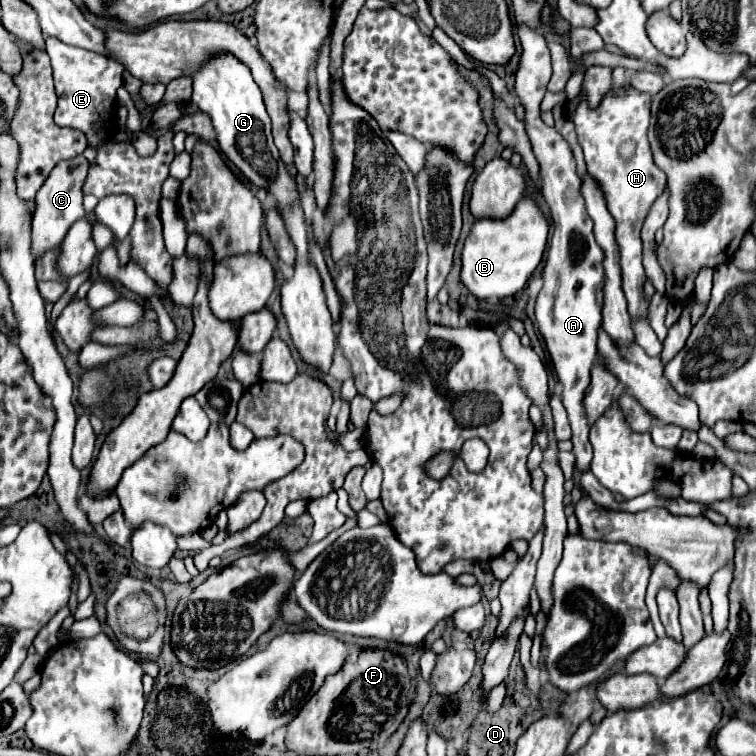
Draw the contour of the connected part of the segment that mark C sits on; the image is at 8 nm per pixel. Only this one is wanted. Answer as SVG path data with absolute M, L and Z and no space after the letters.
M76 156L70 160L62 160L56 164L56 168L50 172L46 182L36 194L36 208L32 214L32 256L34 260L40 260L46 252L56 250L62 240L66 238L70 226L82 218L86 218L84 206L82 206L82 184L84 176L90 168L90 162L84 156Z

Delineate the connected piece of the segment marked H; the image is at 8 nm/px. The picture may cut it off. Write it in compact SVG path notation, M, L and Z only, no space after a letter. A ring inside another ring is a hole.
M626 88L626 92L622 94L614 94L610 90L600 102L600 106L590 108L586 102L580 102L572 114L572 122L576 124L576 132L578 132L578 142L584 150L586 168L602 184L608 210L616 220L616 244L620 250L622 286L632 320L642 320L642 318L648 320L650 298L646 298L644 294L646 274L642 266L640 230L650 206L666 186L666 174L654 164L654 156L648 142L650 104L652 104L652 96L636 88ZM626 140L632 140L636 146L630 158L624 158L620 154L620 146L624 146Z

